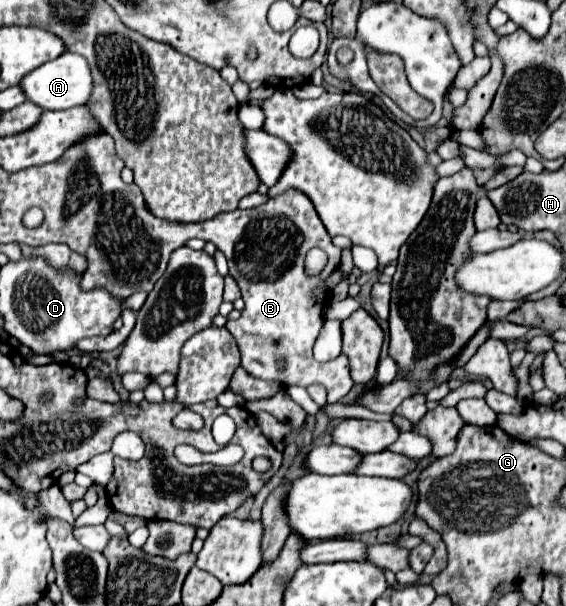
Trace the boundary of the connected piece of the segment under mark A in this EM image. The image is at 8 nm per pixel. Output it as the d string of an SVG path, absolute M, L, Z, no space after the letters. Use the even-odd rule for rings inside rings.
M65 52L59 58L45 62L43 66L39 66L37 70L29 72L21 84L19 84L27 98L31 102L35 102L37 106L41 106L43 110L67 110L73 106L81 106L87 104L91 98L91 90L93 90L93 78L91 78L91 70L87 66L87 60L79 54L73 52Z

